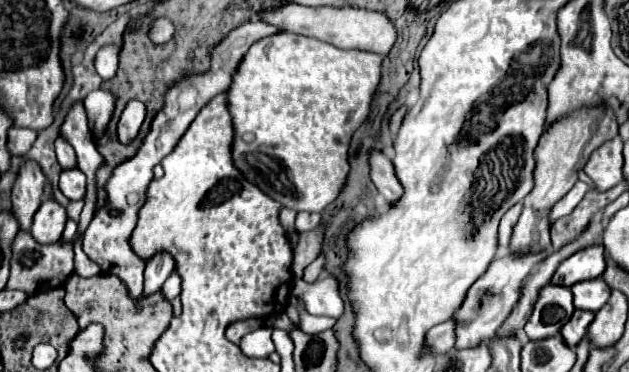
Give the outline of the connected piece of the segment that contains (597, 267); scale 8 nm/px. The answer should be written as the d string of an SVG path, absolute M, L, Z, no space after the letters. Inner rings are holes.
M588 245L560 263L552 277L552 283L572 287L578 281L600 277L604 269L606 269L604 245Z

